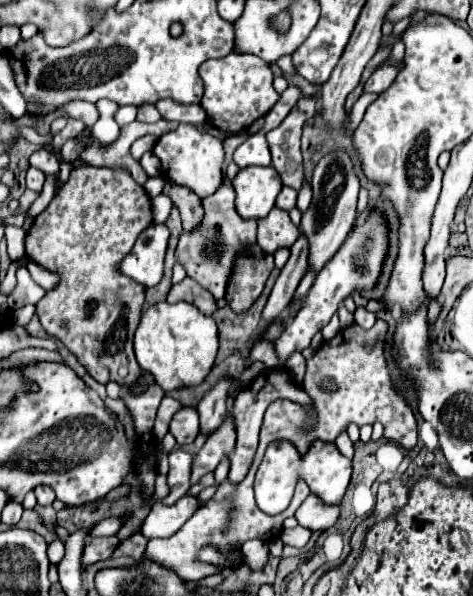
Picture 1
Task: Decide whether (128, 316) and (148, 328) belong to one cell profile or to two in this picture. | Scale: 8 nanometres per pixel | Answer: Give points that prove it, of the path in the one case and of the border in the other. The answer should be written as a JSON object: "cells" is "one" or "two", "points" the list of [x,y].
{"cells":"two","points":[[143,313],[135,331],[133,349],[136,360],[145,373]]}

